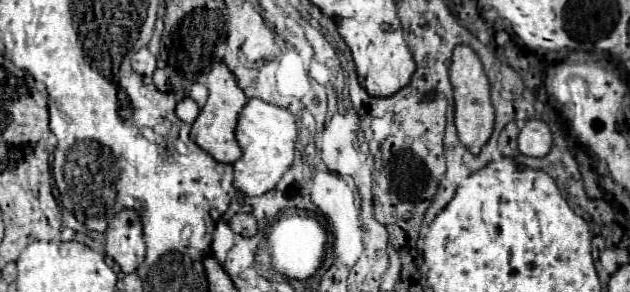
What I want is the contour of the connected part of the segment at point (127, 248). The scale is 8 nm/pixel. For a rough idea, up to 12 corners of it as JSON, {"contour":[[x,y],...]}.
{"contour":[[137,209],[119,211],[105,231],[105,251],[123,273],[145,259]]}

